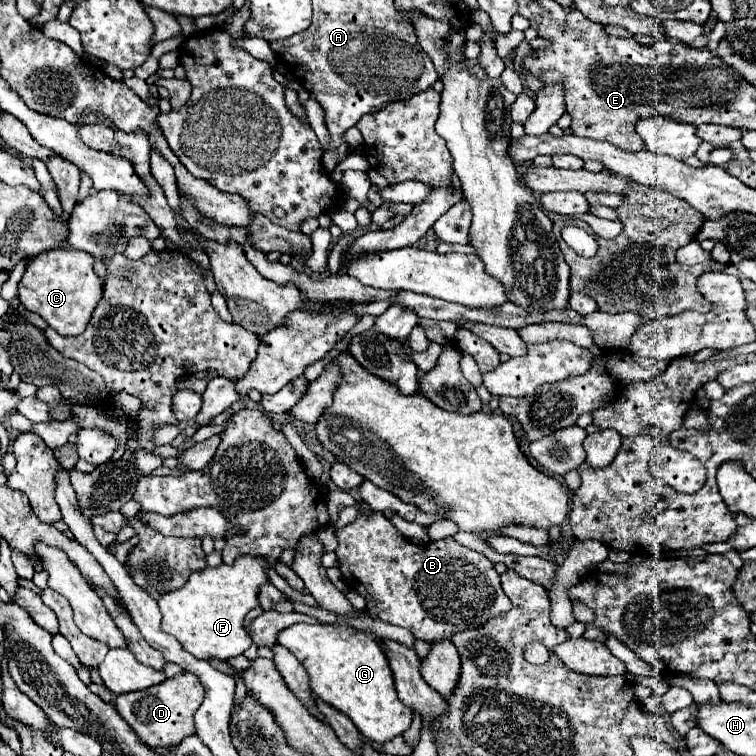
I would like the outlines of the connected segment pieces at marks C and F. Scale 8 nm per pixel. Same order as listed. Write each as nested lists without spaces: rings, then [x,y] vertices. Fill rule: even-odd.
[[[56,248],[48,252],[40,252],[34,256],[20,280],[18,298],[26,306],[26,310],[40,314],[50,328],[60,332],[62,336],[76,336],[84,332],[90,322],[90,316],[104,294],[104,282],[94,272],[96,258],[82,250],[72,248]]]
[[[240,556],[234,564],[220,564],[216,568],[206,566],[204,570],[192,572],[182,588],[160,596],[160,628],[172,634],[186,652],[202,660],[228,660],[230,656],[244,654],[252,644],[244,632],[244,616],[258,606],[258,590],[268,582],[264,572],[266,564],[264,558]]]

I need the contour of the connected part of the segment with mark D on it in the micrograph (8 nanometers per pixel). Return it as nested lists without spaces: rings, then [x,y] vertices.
[[[182,672],[174,678],[164,680],[158,686],[120,694],[114,700],[116,710],[120,716],[130,724],[130,728],[138,734],[138,738],[148,746],[166,746],[166,744],[180,744],[184,736],[192,736],[194,728],[194,714],[204,700],[202,682],[192,672]]]

